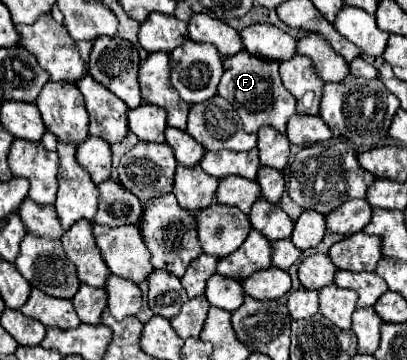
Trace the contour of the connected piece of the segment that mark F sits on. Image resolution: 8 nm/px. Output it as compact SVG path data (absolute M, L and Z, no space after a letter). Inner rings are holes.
M244 49L238 55L224 59L224 75L218 85L218 95L234 105L244 123L244 131L248 133L258 133L262 125L272 125L278 133L284 133L286 121L296 113L296 99L284 89L278 75L278 63L260 59Z

